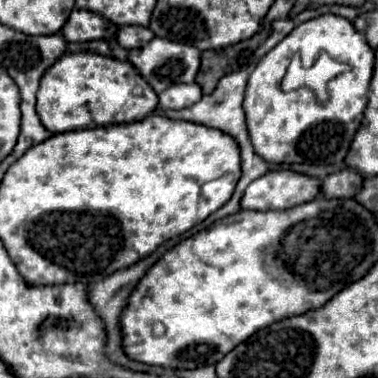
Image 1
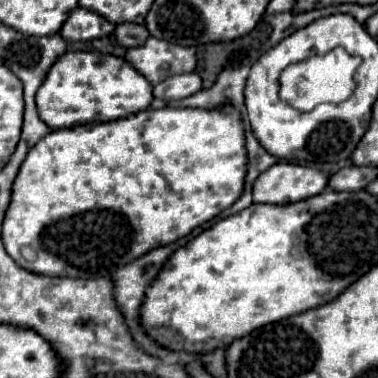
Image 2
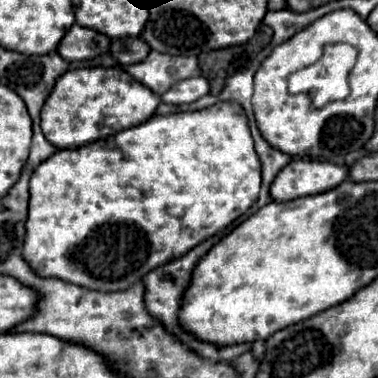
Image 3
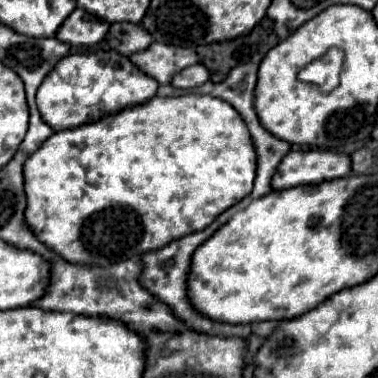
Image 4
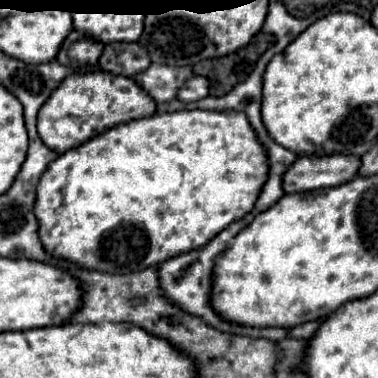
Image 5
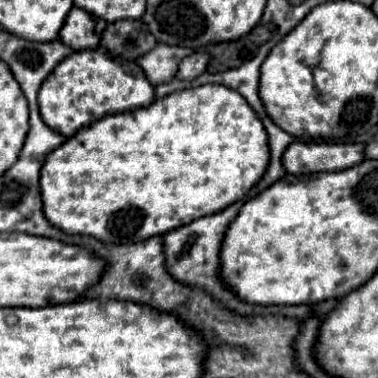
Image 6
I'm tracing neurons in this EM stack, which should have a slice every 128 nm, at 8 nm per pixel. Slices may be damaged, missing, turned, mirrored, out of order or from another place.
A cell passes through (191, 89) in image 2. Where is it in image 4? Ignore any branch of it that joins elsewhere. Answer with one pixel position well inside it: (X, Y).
(197, 75)

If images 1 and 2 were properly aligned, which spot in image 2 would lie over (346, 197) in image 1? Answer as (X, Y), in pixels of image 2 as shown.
(344, 200)

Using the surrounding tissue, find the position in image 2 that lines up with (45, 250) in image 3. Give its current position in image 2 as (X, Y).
(33, 231)

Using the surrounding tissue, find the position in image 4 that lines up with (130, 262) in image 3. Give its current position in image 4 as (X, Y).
(117, 248)

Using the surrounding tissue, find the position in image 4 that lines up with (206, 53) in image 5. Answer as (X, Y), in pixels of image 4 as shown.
(210, 36)

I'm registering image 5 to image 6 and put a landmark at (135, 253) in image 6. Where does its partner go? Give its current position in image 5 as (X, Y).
(147, 273)

